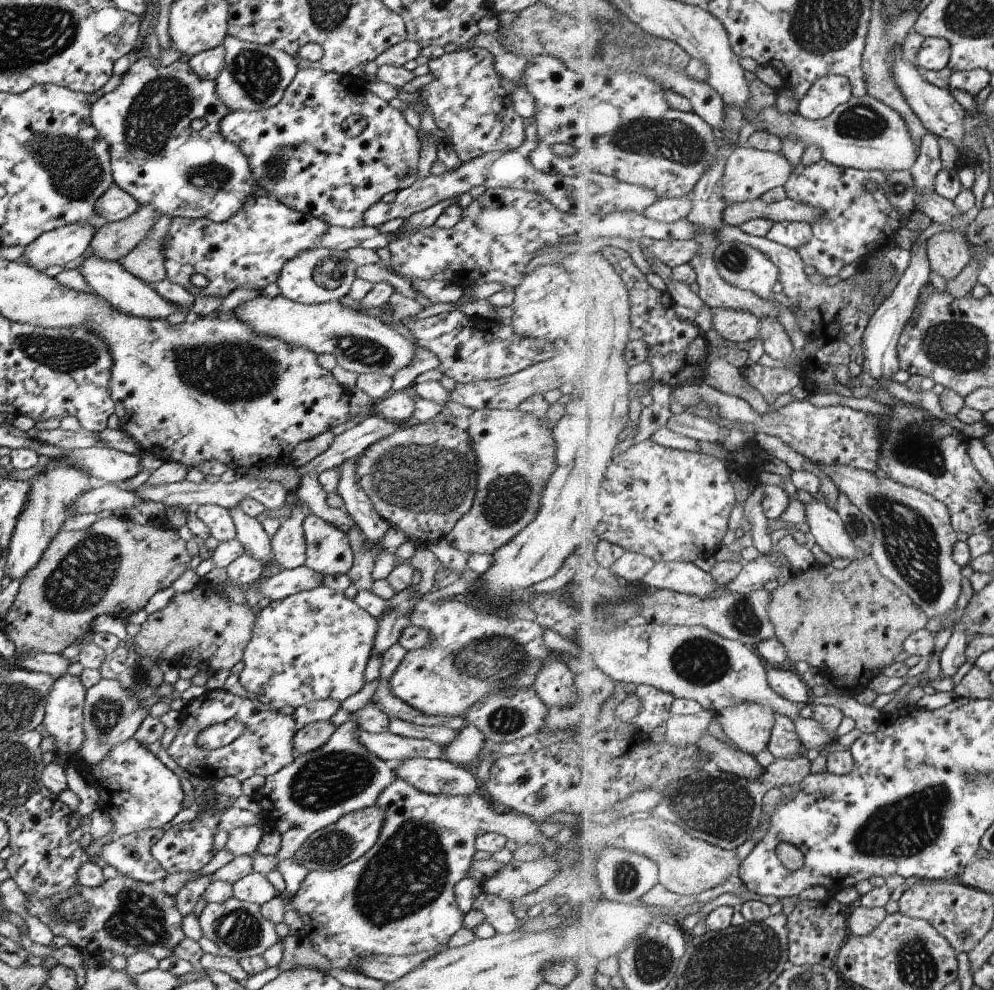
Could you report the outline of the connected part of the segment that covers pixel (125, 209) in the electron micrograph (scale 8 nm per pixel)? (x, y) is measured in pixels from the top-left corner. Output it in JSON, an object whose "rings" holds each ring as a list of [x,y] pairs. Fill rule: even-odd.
{"rings":[[[111,183],[95,202],[95,212],[104,222],[119,221],[131,216],[139,208],[137,200]]]}

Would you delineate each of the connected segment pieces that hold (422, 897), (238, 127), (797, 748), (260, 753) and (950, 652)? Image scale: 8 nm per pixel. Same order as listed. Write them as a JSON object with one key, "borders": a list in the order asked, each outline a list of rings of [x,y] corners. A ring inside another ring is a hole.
{"borders":[[[[399,778],[379,792],[374,806],[385,816],[374,848],[342,868],[309,871],[297,893],[290,897],[290,908],[295,910],[301,922],[313,926],[309,934],[311,946],[327,958],[333,970],[357,973],[355,964],[363,958],[415,955],[424,951],[435,954],[445,949],[449,938],[462,928],[464,915],[458,910],[454,887],[467,875],[471,857],[476,851],[474,841],[479,830],[501,834],[518,846],[541,844],[543,855],[549,857],[557,848],[553,840],[539,832],[539,824],[527,816],[493,812],[487,797],[481,792],[471,796],[425,794]]],[[[309,67],[297,69],[282,98],[274,106],[254,112],[229,112],[221,118],[219,132],[223,140],[241,150],[247,158],[253,180],[257,180],[257,186],[271,199],[337,227],[362,226],[363,212],[369,206],[380,201],[384,194],[408,188],[417,177],[420,141],[416,130],[388,102],[371,94],[364,81],[335,72]],[[349,114],[359,114],[367,122],[363,132],[357,136],[345,136],[339,128],[343,118]]],[[[777,713],[775,728],[771,732],[766,755],[769,759],[797,759],[802,757],[803,744],[799,740],[799,734],[795,730],[795,721],[789,716]]],[[[223,690],[205,691],[201,696],[187,701],[179,711],[179,728],[166,752],[169,758],[184,771],[198,779],[219,780],[230,776],[239,782],[253,775],[270,776],[293,761],[291,738],[296,730],[291,716],[282,716],[275,709],[257,700],[238,698]],[[234,718],[243,724],[241,735],[230,744],[214,750],[203,750],[195,744],[203,728]]],[[[959,621],[940,655],[940,668],[944,677],[953,678],[959,672],[959,668],[967,662],[965,660],[967,644],[969,644],[969,638],[965,632],[965,626],[962,621]]]]}

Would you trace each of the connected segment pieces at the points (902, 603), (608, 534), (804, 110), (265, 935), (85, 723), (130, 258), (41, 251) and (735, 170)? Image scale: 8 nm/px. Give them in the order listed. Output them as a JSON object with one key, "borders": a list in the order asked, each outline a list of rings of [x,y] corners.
{"borders":[[[[865,555],[842,570],[829,566],[814,566],[803,572],[792,572],[793,580],[778,586],[771,594],[769,620],[773,622],[775,635],[783,642],[787,656],[795,662],[806,661],[809,666],[827,670],[835,679],[842,678],[852,690],[867,684],[880,670],[889,668],[897,656],[904,652],[903,644],[911,634],[927,626],[929,618],[911,596],[897,588],[881,574],[877,562]]],[[[645,439],[642,442],[637,442],[636,444],[622,445],[616,451],[612,462],[609,464],[608,472],[606,473],[607,480],[602,484],[601,495],[599,497],[599,502],[602,507],[602,514],[604,516],[604,523],[598,525],[598,530],[601,534],[602,541],[608,541],[614,543],[615,545],[621,546],[626,552],[633,551],[649,558],[653,558],[656,563],[663,561],[694,561],[697,558],[708,558],[714,557],[715,552],[720,547],[723,542],[723,536],[727,534],[727,524],[729,524],[729,516],[731,512],[735,510],[735,494],[733,491],[733,484],[729,480],[729,472],[727,472],[727,466],[723,466],[723,462],[715,456],[705,454],[703,452],[692,452],[683,451],[678,449],[671,449],[661,444],[657,444],[653,439]]],[[[825,76],[799,102],[797,112],[804,118],[825,119],[853,97],[852,84],[847,76]]],[[[231,896],[225,902],[206,904],[197,918],[200,932],[218,950],[221,957],[238,961],[244,957],[263,955],[263,952],[279,942],[279,936],[274,932],[274,925],[268,922],[259,912],[257,904],[239,901]]],[[[100,679],[97,684],[84,692],[81,722],[83,742],[78,751],[80,762],[91,766],[99,764],[113,746],[133,737],[147,714],[148,712],[133,698],[133,694],[127,692],[127,688],[123,688],[117,680]]],[[[159,216],[145,238],[122,260],[122,269],[145,283],[166,278],[163,267],[163,240],[169,230],[169,216]]],[[[83,222],[67,224],[43,232],[27,244],[17,261],[20,263],[23,257],[25,266],[39,272],[44,272],[49,266],[63,267],[64,264],[79,258],[85,252],[94,232],[89,224],[83,224]]],[[[748,145],[737,148],[725,166],[725,174],[723,174],[723,196],[729,204],[741,204],[741,202],[751,202],[762,198],[769,190],[776,187],[783,187],[787,184],[791,174],[793,174],[793,166],[791,162],[785,158],[783,153],[767,152],[757,150]]]]}

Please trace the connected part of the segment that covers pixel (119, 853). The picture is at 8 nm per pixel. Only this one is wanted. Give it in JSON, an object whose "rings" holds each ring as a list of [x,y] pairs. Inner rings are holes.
{"rings":[[[149,829],[115,838],[101,848],[101,859],[107,867],[132,880],[145,884],[161,882],[166,871],[151,856],[150,849],[163,833],[161,829]]]}

